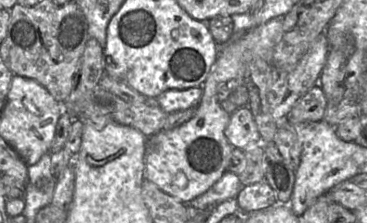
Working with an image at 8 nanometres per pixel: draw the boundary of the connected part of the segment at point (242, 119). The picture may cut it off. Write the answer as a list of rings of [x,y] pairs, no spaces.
[[[247,106],[230,114],[225,136],[233,148],[245,149],[262,143],[253,115]]]

